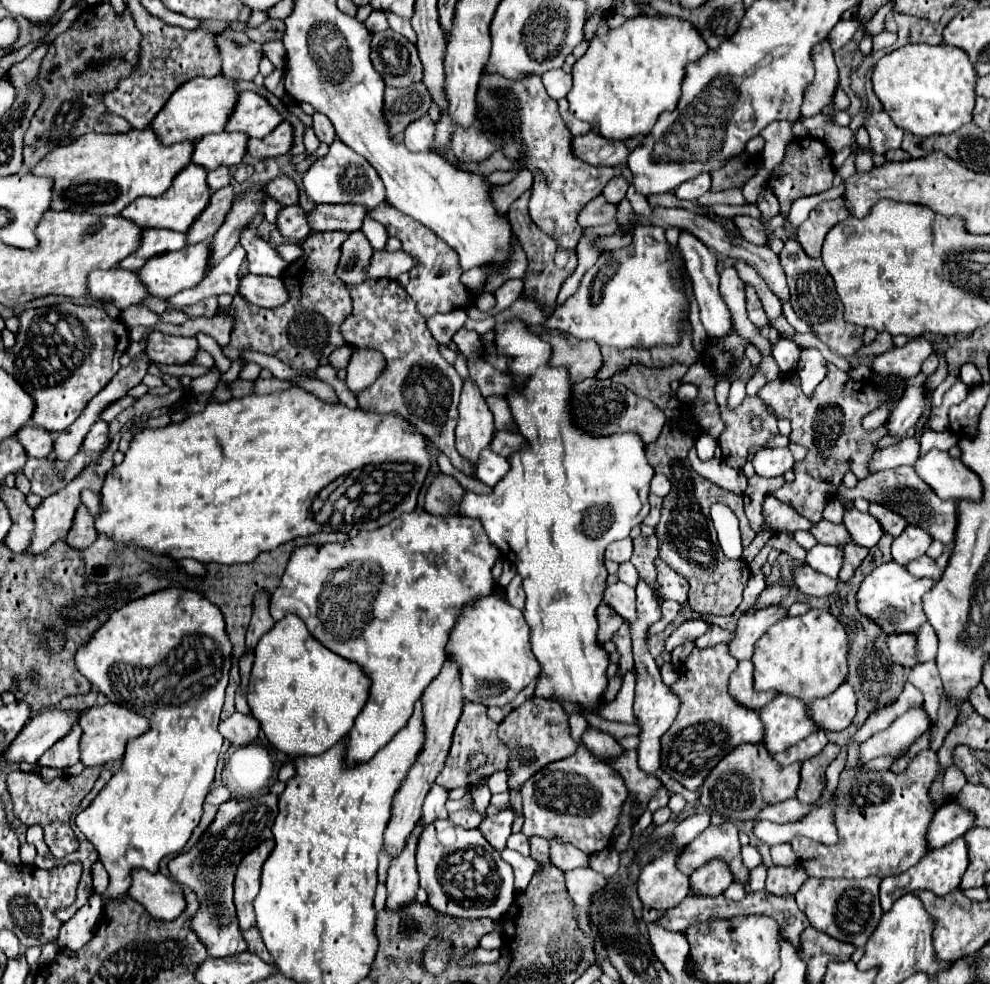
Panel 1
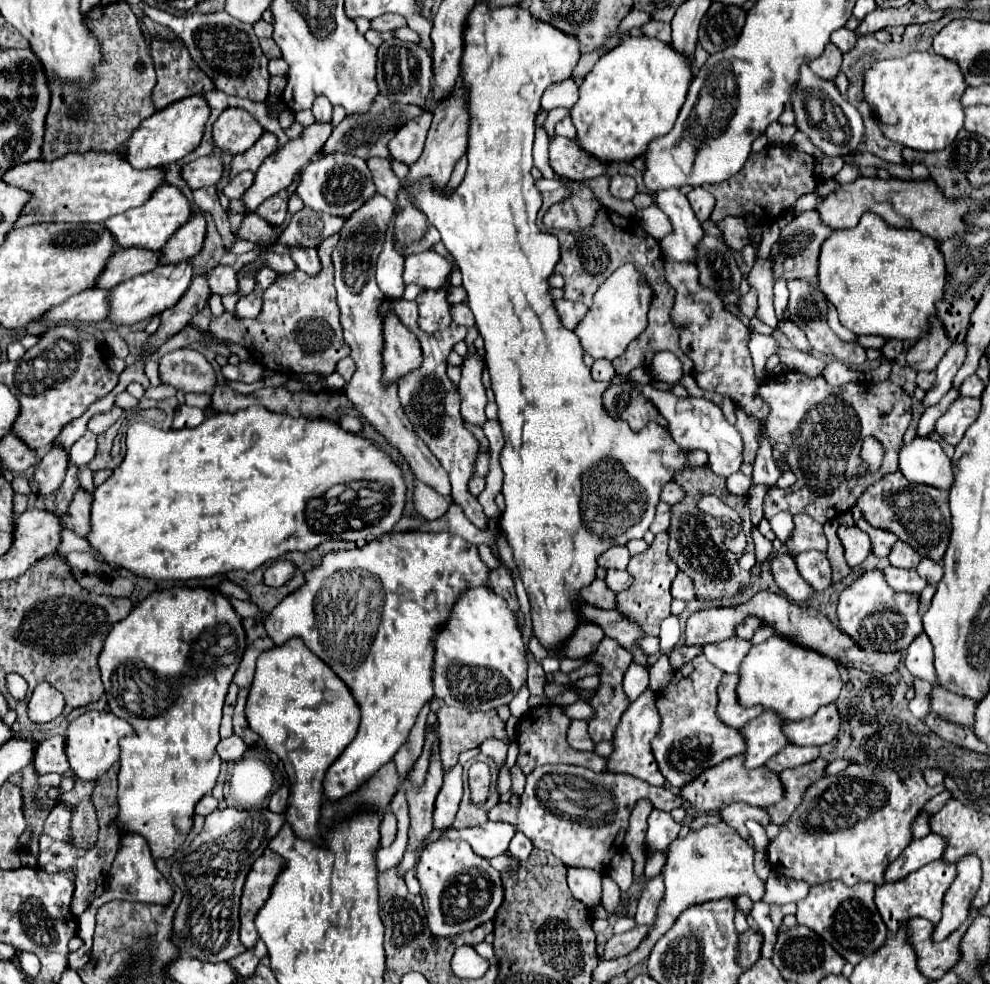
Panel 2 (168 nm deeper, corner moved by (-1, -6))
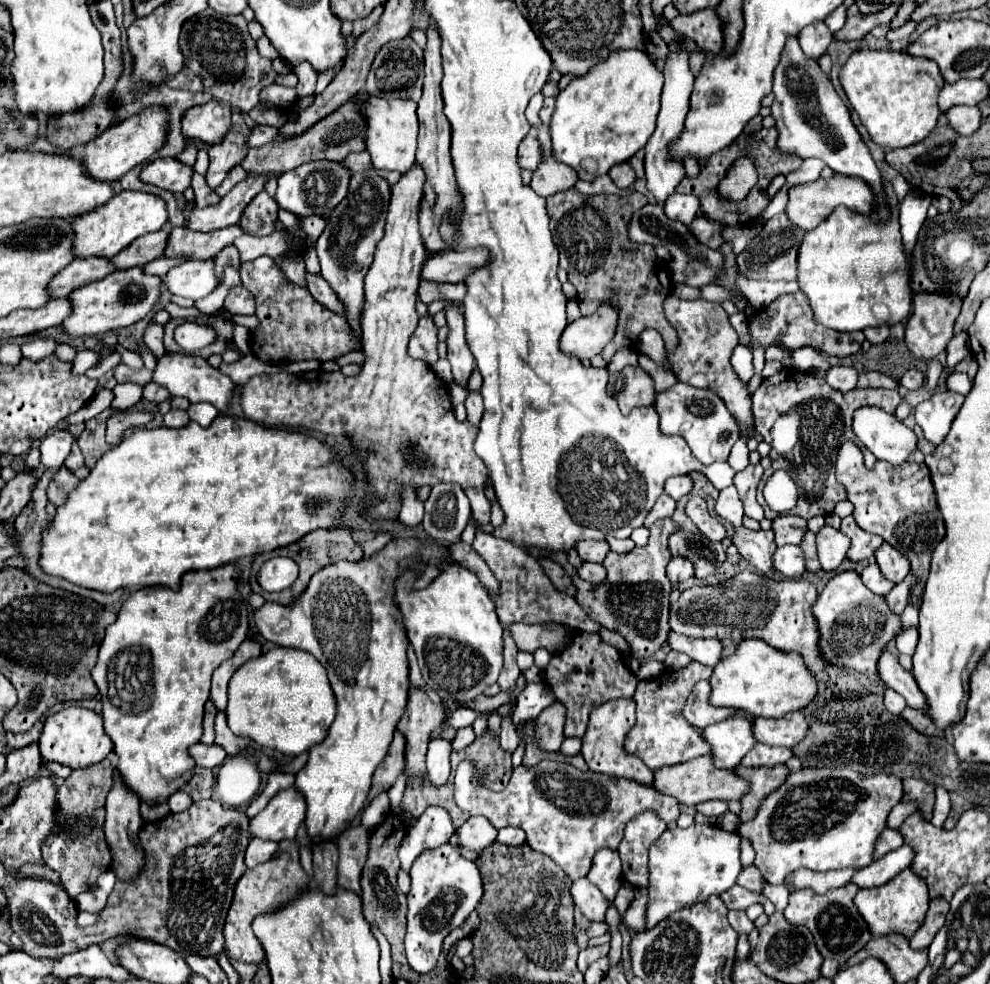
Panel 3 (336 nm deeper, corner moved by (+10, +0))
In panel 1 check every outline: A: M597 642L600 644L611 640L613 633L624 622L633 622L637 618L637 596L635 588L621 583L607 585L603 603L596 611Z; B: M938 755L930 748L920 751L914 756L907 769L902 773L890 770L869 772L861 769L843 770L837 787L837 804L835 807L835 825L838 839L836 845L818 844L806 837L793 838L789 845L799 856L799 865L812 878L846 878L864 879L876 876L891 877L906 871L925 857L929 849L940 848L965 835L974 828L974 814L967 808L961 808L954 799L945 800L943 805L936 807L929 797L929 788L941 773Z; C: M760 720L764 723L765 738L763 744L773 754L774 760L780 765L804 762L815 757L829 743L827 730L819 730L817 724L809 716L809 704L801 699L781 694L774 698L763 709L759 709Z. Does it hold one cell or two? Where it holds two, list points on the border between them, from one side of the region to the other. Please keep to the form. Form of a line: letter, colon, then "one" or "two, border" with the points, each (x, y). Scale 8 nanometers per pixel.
A: two, border (603, 602), (609, 604), (625, 621)
B: two, border (937, 807), (927, 828), (926, 838), (929, 848)
C: two, border (817, 728), (802, 740), (773, 754)

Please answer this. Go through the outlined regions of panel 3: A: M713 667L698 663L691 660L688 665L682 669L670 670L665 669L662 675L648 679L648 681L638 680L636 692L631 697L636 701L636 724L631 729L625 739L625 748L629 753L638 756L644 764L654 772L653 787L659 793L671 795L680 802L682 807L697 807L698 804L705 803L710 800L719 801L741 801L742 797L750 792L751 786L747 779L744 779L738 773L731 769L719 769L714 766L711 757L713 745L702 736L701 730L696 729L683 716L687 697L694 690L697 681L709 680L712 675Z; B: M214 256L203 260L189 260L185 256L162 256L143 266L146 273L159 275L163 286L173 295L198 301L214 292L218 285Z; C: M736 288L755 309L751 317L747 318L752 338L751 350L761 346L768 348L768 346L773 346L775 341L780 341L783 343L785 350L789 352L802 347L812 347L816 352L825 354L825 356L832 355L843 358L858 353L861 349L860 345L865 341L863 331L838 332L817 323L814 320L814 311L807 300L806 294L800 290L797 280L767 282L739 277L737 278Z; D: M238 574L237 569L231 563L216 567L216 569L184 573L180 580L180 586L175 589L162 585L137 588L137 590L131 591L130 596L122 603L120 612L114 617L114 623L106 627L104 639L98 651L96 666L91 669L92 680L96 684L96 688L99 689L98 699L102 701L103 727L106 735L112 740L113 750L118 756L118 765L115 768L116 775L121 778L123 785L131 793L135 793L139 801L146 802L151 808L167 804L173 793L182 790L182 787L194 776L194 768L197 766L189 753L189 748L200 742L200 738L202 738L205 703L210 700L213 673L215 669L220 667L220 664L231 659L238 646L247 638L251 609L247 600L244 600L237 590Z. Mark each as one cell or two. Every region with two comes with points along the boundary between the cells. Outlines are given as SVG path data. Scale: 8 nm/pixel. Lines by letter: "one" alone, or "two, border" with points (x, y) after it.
A: two, border (710, 756), (697, 756), (693, 759), (662, 767), (654, 772)
B: two, border (188, 260), (174, 266), (162, 278)
C: two, border (799, 290), (784, 293), (764, 308), (755, 311)
D: one

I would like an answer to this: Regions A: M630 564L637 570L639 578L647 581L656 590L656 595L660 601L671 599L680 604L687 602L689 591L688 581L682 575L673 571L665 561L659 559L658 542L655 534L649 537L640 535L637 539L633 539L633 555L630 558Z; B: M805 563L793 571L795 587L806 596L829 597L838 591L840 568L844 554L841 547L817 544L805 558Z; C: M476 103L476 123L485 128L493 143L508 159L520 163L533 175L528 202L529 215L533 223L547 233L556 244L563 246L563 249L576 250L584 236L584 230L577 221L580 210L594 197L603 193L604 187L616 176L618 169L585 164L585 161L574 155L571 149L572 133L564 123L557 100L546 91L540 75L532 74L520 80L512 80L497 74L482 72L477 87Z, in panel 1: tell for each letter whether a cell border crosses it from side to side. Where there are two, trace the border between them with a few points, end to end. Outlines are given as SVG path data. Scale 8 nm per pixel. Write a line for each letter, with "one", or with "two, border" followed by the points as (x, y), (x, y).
A: two, border (658, 558), (654, 560), (656, 590)
B: two, border (806, 564), (816, 571), (832, 578), (837, 578)
C: one

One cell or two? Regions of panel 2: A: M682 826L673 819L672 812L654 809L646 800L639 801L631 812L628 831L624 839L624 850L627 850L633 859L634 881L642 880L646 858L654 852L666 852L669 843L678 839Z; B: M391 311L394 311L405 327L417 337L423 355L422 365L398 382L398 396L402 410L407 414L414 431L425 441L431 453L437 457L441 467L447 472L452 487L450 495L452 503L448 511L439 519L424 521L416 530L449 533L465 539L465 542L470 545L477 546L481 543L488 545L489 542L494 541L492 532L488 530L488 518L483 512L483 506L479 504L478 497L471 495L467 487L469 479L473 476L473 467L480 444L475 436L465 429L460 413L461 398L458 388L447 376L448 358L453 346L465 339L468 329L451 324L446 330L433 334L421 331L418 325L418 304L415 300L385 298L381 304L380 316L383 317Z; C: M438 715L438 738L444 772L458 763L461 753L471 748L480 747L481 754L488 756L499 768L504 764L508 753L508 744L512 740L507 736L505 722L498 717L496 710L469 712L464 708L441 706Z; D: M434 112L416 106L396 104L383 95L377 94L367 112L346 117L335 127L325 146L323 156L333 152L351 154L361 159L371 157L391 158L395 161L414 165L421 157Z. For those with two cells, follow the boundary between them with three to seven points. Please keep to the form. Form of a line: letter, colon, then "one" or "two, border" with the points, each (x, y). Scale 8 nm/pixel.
A: two, border (653, 808), (646, 819), (647, 828), (643, 841), (643, 850), (647, 856)
B: two, border (452, 502), (455, 501), (461, 507), (464, 514), (480, 530), (488, 531)
C: two, border (508, 743), (501, 738), (489, 737), (480, 746)
D: two, border (424, 112), (409, 118), (388, 141), (387, 148), (390, 157)

